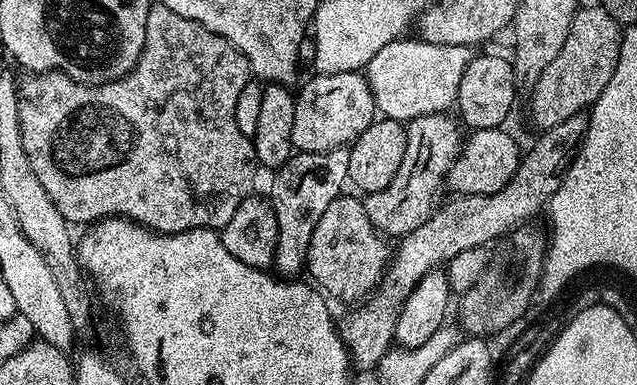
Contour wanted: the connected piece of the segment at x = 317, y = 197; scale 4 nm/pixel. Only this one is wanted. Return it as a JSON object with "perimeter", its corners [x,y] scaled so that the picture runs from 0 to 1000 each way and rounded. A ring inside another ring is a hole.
{"perimeter":[[[521,387],[512,397],[462,395],[427,452],[419,519],[429,535],[435,582],[435,649],[429,665],[427,696],[443,722],[460,725],[480,696],[479,665],[488,631],[488,600],[501,574],[501,558],[520,538],[523,519],[537,509],[548,457],[548,390]],[[441,706],[441,709],[440,709]]]}

